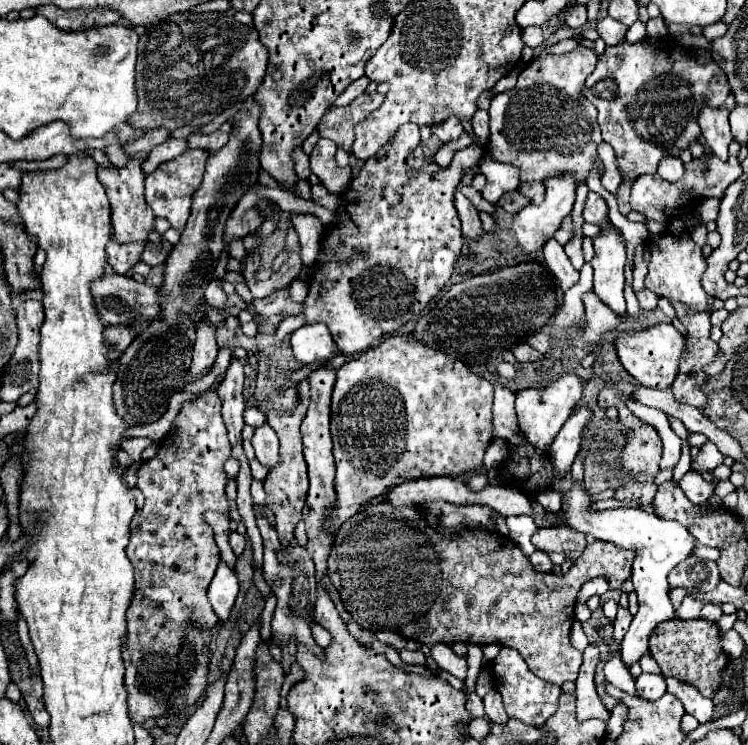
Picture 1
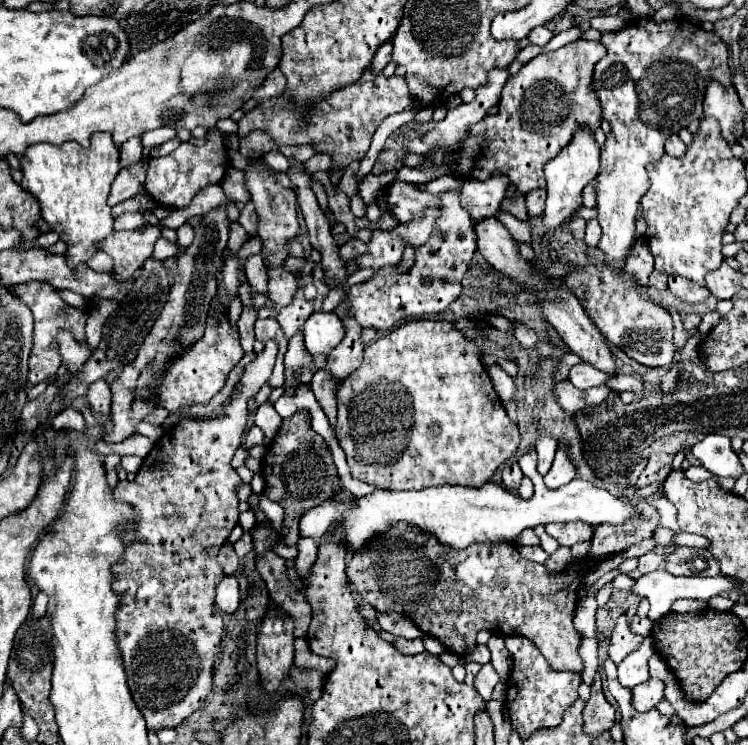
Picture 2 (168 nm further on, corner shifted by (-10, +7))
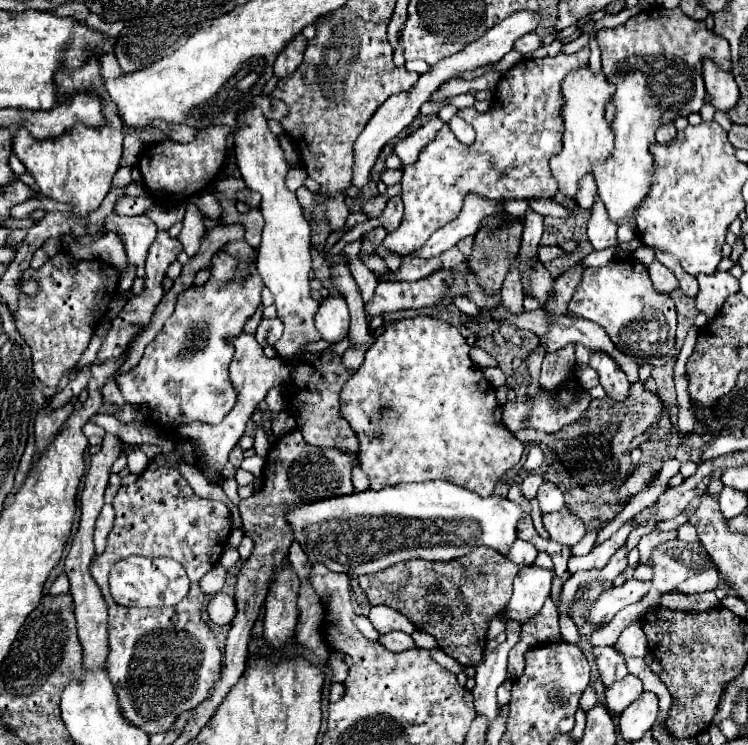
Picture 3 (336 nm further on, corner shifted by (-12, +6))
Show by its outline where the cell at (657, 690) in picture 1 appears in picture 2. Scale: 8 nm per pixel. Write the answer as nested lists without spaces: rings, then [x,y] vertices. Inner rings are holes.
[[[648,679],[646,683],[634,687],[632,705],[638,713],[646,713],[654,709],[662,697],[664,697],[664,683],[660,679]]]

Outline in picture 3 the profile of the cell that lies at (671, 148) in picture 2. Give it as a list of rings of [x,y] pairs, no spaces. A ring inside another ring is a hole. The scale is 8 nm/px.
[[[662,124],[662,126],[658,128],[658,132],[656,132],[656,142],[658,142],[658,144],[668,146],[668,144],[674,142],[674,138],[676,138],[676,128],[674,128],[674,124]]]

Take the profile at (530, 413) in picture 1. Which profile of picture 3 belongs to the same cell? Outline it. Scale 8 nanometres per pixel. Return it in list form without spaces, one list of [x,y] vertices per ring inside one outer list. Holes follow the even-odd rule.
[[[530,472],[530,476],[522,480],[522,492],[526,494],[526,498],[532,498],[542,484],[544,484],[544,476],[540,472]]]

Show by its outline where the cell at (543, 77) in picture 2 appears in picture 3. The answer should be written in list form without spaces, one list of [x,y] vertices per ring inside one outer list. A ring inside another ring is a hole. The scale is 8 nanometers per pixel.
[[[588,46],[574,54],[558,54],[554,58],[526,58],[498,82],[490,112],[480,114],[474,108],[460,108],[458,116],[476,130],[476,140],[466,146],[444,124],[432,144],[420,152],[418,160],[402,170],[404,218],[394,232],[386,234],[382,246],[398,256],[420,250],[438,228],[458,216],[462,200],[470,192],[500,202],[508,198],[552,198],[556,194],[556,182],[548,172],[548,160],[562,150],[562,80],[570,72],[588,66],[588,58]]]

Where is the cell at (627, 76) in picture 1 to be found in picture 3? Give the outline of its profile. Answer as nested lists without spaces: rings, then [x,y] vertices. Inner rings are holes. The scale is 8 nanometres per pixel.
[[[650,6],[642,10],[640,14],[632,16],[624,24],[616,28],[602,28],[596,34],[600,52],[602,52],[602,72],[610,84],[616,86],[616,92],[612,96],[612,104],[616,108],[616,116],[612,122],[612,132],[616,138],[614,152],[610,154],[610,160],[604,164],[594,164],[592,174],[598,184],[598,194],[606,206],[608,218],[614,224],[620,224],[628,214],[632,214],[642,200],[646,198],[650,186],[652,186],[652,176],[654,176],[654,158],[650,154],[650,144],[656,142],[654,134],[658,126],[662,124],[662,114],[664,110],[672,110],[674,106],[674,94],[676,94],[676,110],[678,116],[690,116],[692,112],[700,112],[704,106],[704,80],[702,80],[702,60],[712,60],[716,66],[724,70],[732,70],[732,60],[730,60],[730,46],[724,38],[716,36],[712,30],[706,28],[704,22],[692,20],[680,12],[680,8],[666,10],[662,6]]]

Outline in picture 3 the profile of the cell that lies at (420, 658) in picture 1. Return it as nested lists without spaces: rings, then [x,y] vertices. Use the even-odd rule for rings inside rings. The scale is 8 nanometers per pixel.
[[[392,632],[392,634],[380,636],[380,644],[384,644],[392,652],[404,652],[404,650],[416,648],[416,642],[412,640],[412,636],[402,634],[402,632]]]

